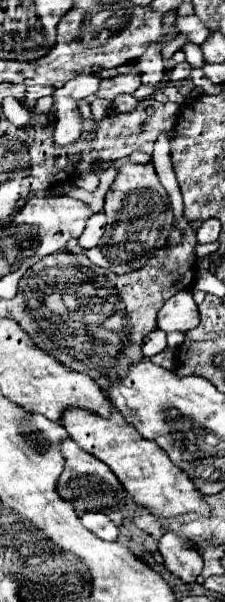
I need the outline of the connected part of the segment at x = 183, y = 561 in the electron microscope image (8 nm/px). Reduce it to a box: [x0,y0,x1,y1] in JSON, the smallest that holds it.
[158,530,202,582]

